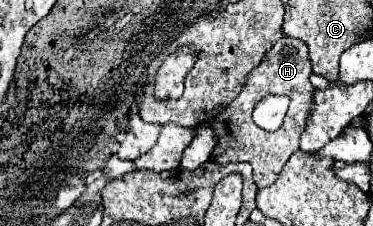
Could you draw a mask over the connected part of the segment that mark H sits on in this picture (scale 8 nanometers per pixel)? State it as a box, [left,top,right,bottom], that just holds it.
[208,36,316,190]

